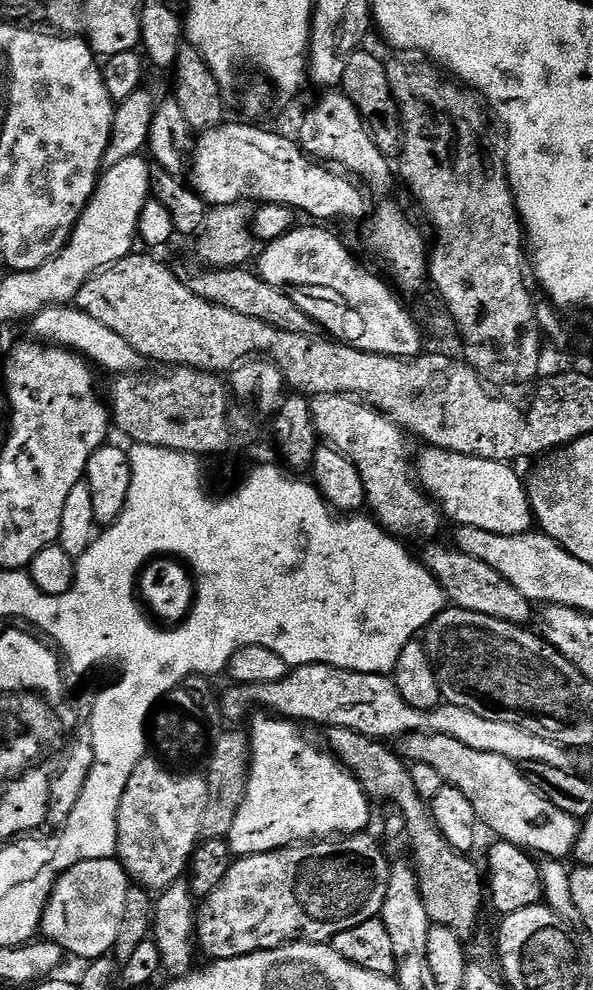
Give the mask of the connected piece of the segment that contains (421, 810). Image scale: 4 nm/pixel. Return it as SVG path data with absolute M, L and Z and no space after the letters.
M328 728L327 747L333 756L356 777L364 792L373 801L389 800L402 817L402 828L408 832L408 848L412 851L410 863L416 872L416 882L420 886L420 897L426 906L426 914L432 924L441 924L452 931L457 932L462 938L468 938L468 935L476 928L476 923L480 920L480 907L486 904L486 884L482 879L482 872L475 868L472 864L467 864L465 857L459 852L455 852L450 846L450 842L446 842L446 838L442 838L442 834L436 829L432 822L432 814L429 805L418 794L418 790L414 790L414 780L409 765L395 751L388 749L387 743L381 742L374 736L367 736L361 732L355 732L349 728Z

